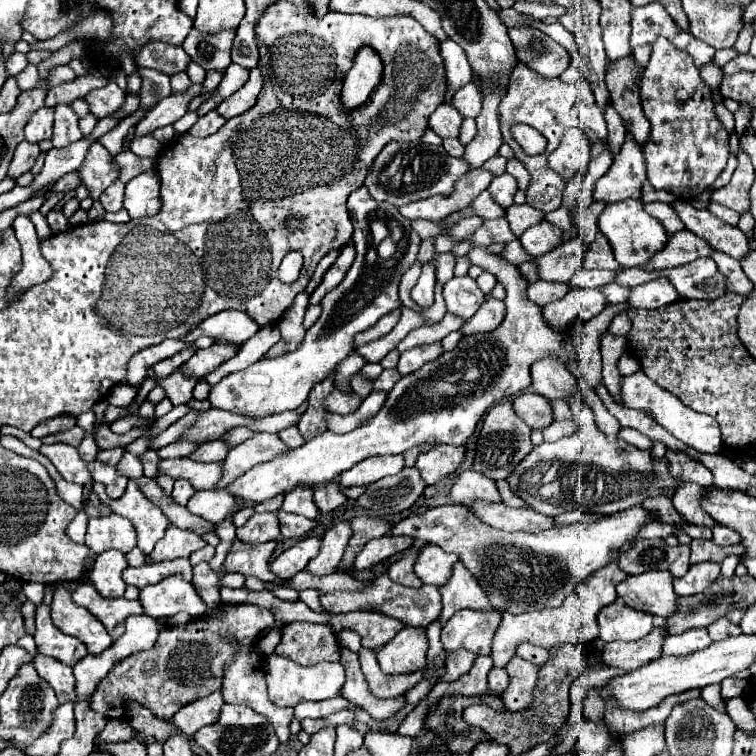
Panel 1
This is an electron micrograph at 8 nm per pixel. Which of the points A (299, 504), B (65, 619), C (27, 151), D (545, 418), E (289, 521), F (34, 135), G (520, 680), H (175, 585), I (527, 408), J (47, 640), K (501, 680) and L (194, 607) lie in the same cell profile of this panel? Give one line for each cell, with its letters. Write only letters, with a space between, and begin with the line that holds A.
A
B
C
D I
E
F
G
H L
J
K

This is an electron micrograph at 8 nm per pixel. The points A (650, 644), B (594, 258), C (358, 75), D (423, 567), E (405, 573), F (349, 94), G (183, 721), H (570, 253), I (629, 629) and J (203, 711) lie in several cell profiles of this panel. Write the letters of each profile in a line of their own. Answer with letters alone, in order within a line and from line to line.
A
B
C F
D
E
G J
H
I

